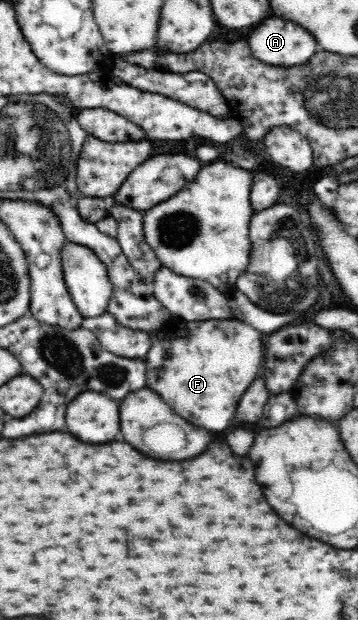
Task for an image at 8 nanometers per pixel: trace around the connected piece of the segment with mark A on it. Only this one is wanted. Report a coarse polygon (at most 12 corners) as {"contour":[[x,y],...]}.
{"contour":[[268,18],[248,38],[272,66],[308,62],[317,40],[294,22]]}

